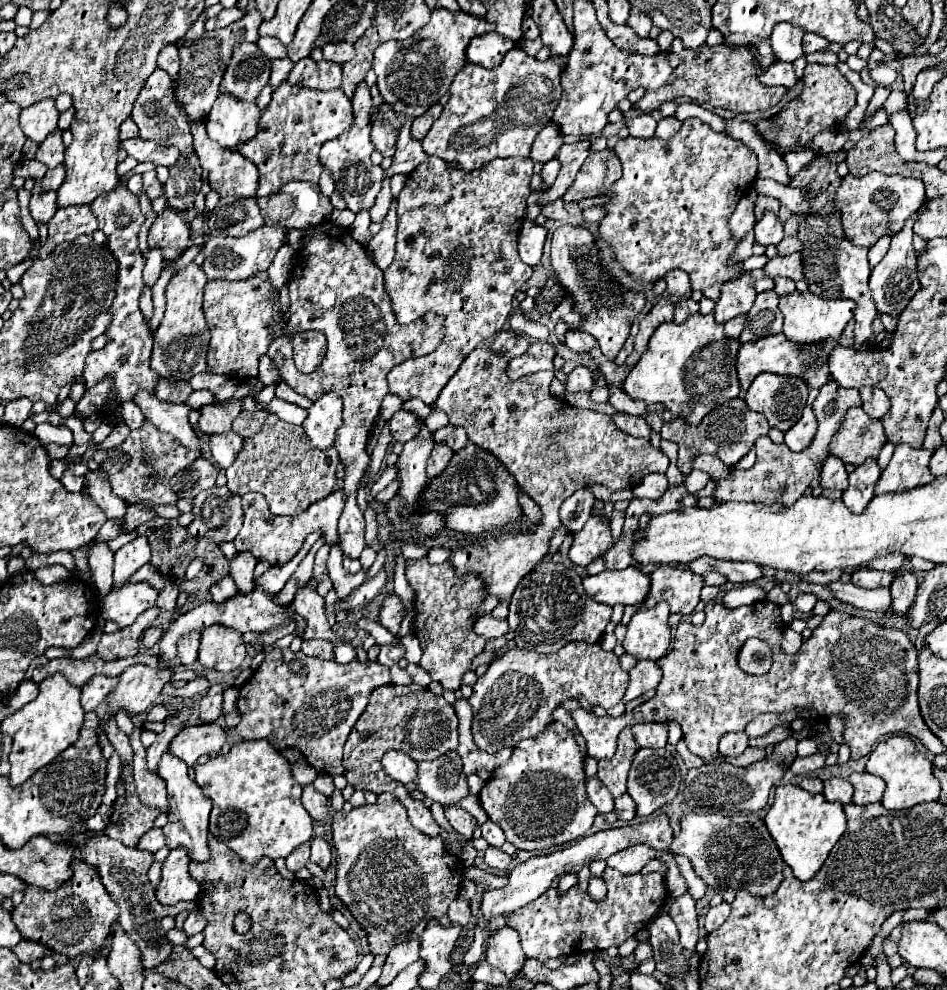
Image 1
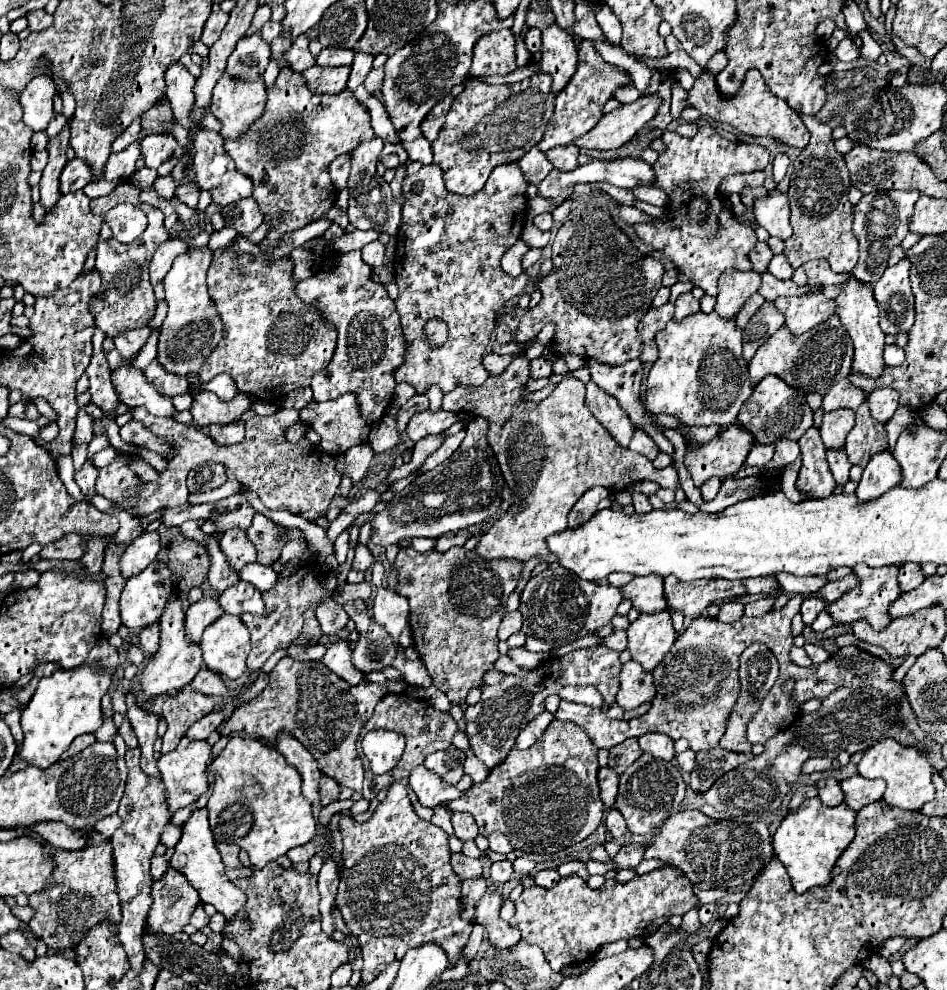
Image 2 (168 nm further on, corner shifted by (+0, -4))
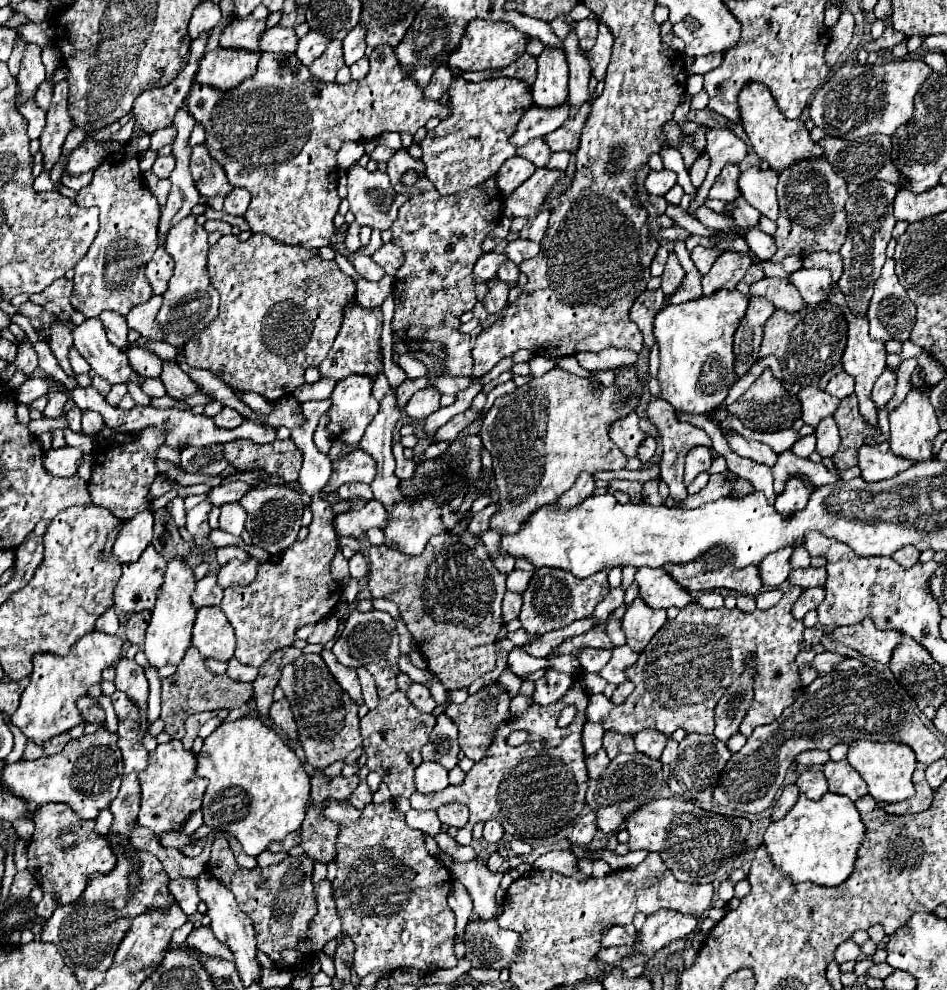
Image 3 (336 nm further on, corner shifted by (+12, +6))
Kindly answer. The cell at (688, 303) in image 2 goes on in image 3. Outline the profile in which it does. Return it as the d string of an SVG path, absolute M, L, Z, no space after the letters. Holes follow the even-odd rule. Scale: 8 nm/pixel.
M675 252L669 254L667 258L667 264L665 264L665 272L663 272L663 284L661 284L661 290L665 292L665 296L673 294L679 286L681 286L681 280L685 278L685 270L681 268Z

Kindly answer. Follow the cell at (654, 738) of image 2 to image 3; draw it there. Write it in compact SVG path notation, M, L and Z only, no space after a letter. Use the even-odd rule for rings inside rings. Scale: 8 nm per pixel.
M643 730L635 736L637 752L649 756L649 758L661 758L661 750L667 744L667 736L663 736L657 730Z

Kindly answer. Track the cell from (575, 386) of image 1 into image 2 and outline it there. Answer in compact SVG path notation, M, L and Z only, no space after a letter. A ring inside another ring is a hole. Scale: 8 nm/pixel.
M589 382L587 392L585 392L585 404L591 410L591 414L613 434L613 438L621 446L629 444L635 426L631 424L629 416L621 410L621 406L617 404L613 396L609 396L595 382Z

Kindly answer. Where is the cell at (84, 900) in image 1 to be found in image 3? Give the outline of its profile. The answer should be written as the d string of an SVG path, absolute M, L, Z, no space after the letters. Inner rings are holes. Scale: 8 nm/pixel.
M53 802L37 806L33 812L33 822L35 832L27 844L27 870L35 876L45 892L43 900L37 904L37 916L47 920L55 908L75 902L81 896L93 872L111 872L117 864L117 858L109 840L95 832L95 820L83 820L79 814L73 814L71 806Z

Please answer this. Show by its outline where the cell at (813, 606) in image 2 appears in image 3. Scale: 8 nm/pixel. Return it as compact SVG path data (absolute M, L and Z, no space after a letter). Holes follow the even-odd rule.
M809 588L809 590L805 590L805 594L801 594L799 600L793 606L793 616L797 620L803 620L805 614L809 610L815 610L823 600L825 600L825 590L823 588Z

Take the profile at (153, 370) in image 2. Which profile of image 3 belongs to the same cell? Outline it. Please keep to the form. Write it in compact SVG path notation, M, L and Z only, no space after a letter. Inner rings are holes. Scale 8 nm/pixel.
M133 346L131 350L127 350L127 358L129 358L129 366L133 366L133 370L137 370L137 374L141 374L145 378L159 378L163 360L157 354L153 354L151 350Z

